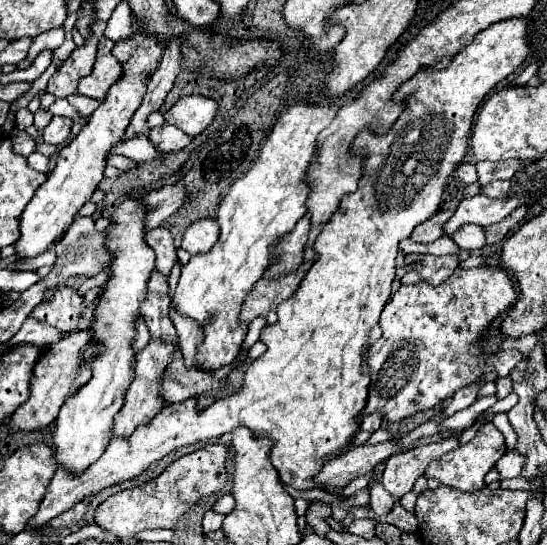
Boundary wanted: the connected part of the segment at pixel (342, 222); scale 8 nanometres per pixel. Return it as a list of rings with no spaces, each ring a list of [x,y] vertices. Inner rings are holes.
[[[512,17],[480,31],[474,37],[472,45],[468,45],[452,59],[448,69],[422,69],[416,77],[412,77],[400,87],[400,91],[394,95],[394,101],[406,101],[406,109],[386,135],[372,135],[368,131],[362,131],[362,135],[358,135],[358,139],[354,141],[354,153],[366,153],[366,163],[362,169],[358,189],[356,193],[346,195],[340,201],[338,211],[332,215],[328,225],[324,225],[320,237],[314,243],[314,249],[320,257],[304,275],[298,291],[278,305],[278,321],[262,329],[260,341],[266,343],[268,351],[248,365],[242,389],[226,399],[212,403],[202,413],[196,411],[196,399],[164,407],[152,419],[152,423],[138,427],[130,439],[112,437],[102,457],[94,461],[82,473],[82,477],[70,475],[70,471],[56,471],[46,489],[38,513],[28,523],[28,529],[48,525],[56,515],[70,509],[86,495],[94,495],[120,481],[134,479],[174,449],[192,445],[202,439],[230,435],[240,425],[248,427],[254,435],[266,435],[274,441],[272,465],[278,469],[280,481],[284,485],[292,485],[298,491],[322,489],[336,497],[342,497],[342,489],[332,489],[314,483],[314,477],[322,471],[326,457],[336,457],[350,449],[352,439],[360,429],[358,417],[366,407],[370,387],[370,369],[364,359],[370,343],[378,341],[378,335],[382,333],[378,327],[378,319],[382,307],[390,297],[390,283],[396,271],[398,243],[404,237],[408,237],[416,225],[424,223],[440,209],[438,205],[442,201],[444,187],[448,185],[450,175],[468,151],[472,117],[480,101],[488,95],[488,91],[494,85],[506,79],[514,69],[518,69],[528,55],[526,29],[526,19]]]

